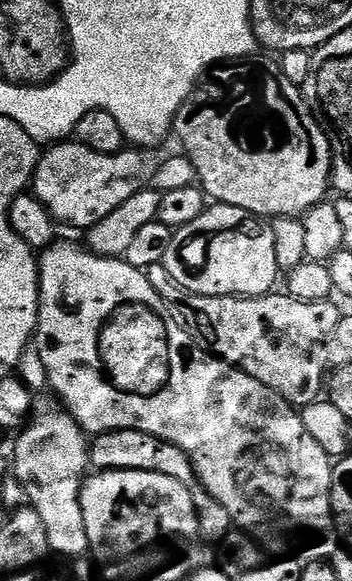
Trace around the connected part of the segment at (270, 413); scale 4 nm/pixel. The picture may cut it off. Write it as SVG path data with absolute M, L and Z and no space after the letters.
M53 243L40 254L39 257L39 308L37 311L37 328L35 330L35 349L37 357L45 368L45 377L49 380L51 388L57 392L57 397L62 401L64 412L76 421L82 433L96 435L99 433L118 433L121 429L134 429L157 437L167 444L182 449L191 462L192 472L196 480L210 493L210 495L224 507L230 522L241 529L246 529L253 537L258 537L269 549L274 549L274 554L281 555L289 536L296 529L306 529L307 532L321 533L331 525L331 506L329 503L329 480L333 474L331 459L311 439L307 427L303 427L300 412L294 406L288 405L275 391L263 387L251 375L234 365L228 365L219 357L200 348L197 342L189 338L189 332L167 311L163 299L159 299L159 291L151 287L148 276L142 270L128 265L123 259L116 257L98 257L90 253L88 248L77 245L58 245Z

